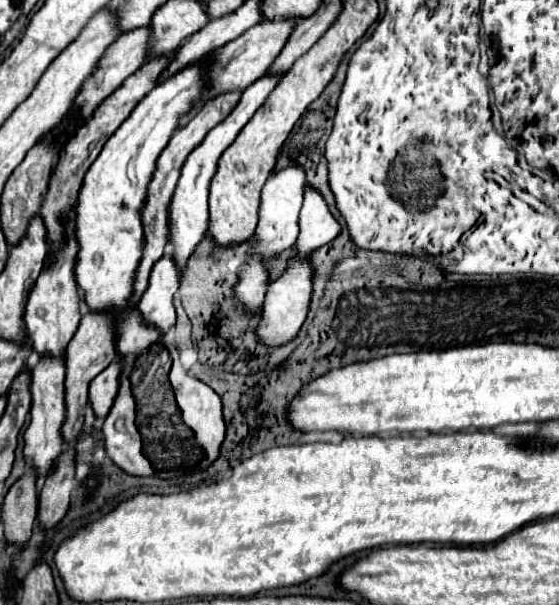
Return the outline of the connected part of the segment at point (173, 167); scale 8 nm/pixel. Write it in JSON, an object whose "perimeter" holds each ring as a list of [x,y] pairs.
{"perimeter":[[[226,92],[226,94],[220,94],[212,100],[208,100],[182,128],[176,130],[174,138],[170,138],[166,150],[160,154],[158,158],[158,168],[154,170],[154,178],[150,180],[150,186],[148,186],[148,192],[146,192],[146,206],[142,208],[142,228],[146,230],[146,242],[144,242],[144,250],[142,250],[142,258],[140,258],[140,264],[138,264],[138,270],[134,272],[134,292],[130,296],[130,302],[136,304],[140,300],[140,296],[146,292],[146,286],[148,286],[148,278],[150,278],[150,270],[154,268],[154,262],[158,262],[158,258],[162,258],[164,254],[164,246],[168,242],[168,204],[170,204],[170,196],[174,192],[174,186],[180,178],[180,168],[182,164],[186,162],[188,154],[204,140],[204,136],[208,134],[208,130],[212,130],[216,124],[220,124],[232,110],[234,106],[238,104],[242,92]]]}

